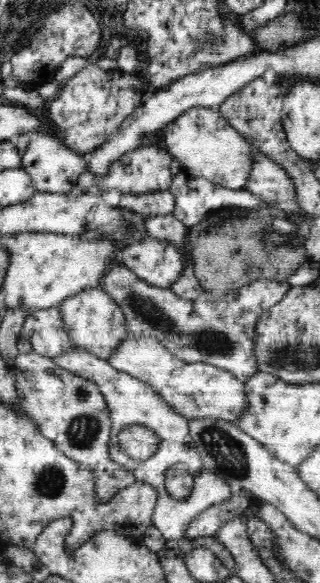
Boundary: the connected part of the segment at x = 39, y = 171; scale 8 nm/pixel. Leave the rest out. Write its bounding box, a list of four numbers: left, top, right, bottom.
[21,135,87,194]

